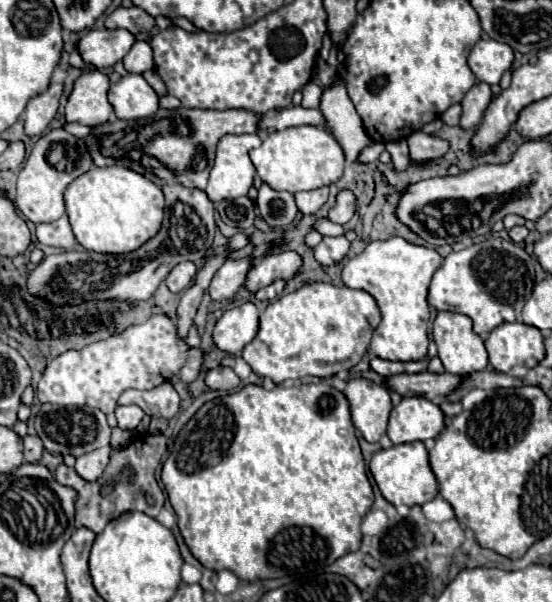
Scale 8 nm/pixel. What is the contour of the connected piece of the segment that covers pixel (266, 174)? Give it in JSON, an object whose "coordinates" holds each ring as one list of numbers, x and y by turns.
{"coordinates":[[293,126,265,136,263,144,251,150,251,162,257,174,273,190,287,190,297,194,301,190,315,190,337,182,343,174,345,156,339,142,321,126]]}

